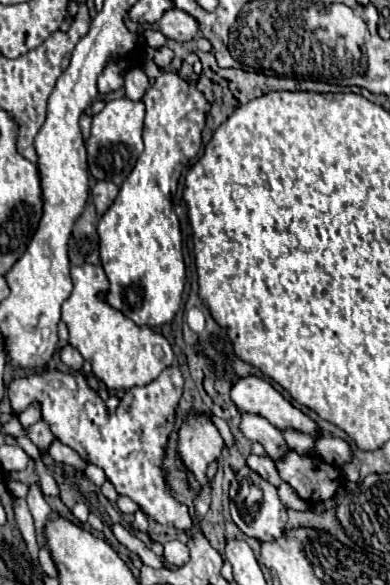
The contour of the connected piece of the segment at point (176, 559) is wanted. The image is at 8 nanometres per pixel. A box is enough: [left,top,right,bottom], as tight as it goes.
[165,540,189,566]

